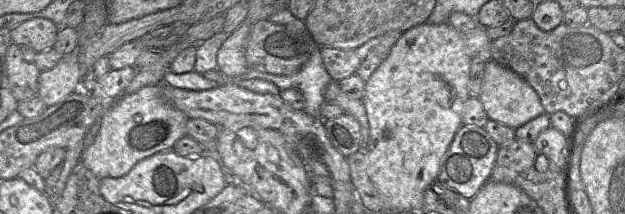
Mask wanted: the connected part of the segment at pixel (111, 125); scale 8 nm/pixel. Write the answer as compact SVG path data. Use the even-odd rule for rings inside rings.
M159 85L146 86L136 93L118 98L100 117L100 129L94 142L86 147L80 162L88 168L98 179L105 177L121 178L125 176L135 164L158 152L172 149L174 143L186 136L188 117L173 107L163 96Z

